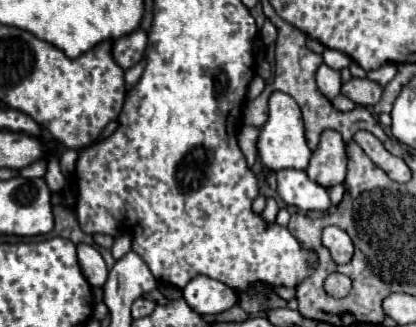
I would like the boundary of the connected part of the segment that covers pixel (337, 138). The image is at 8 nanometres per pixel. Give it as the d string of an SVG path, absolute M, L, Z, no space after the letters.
M333 130L323 132L319 148L313 152L307 168L309 178L325 188L331 188L345 180L345 168L347 168L347 156L341 134Z

